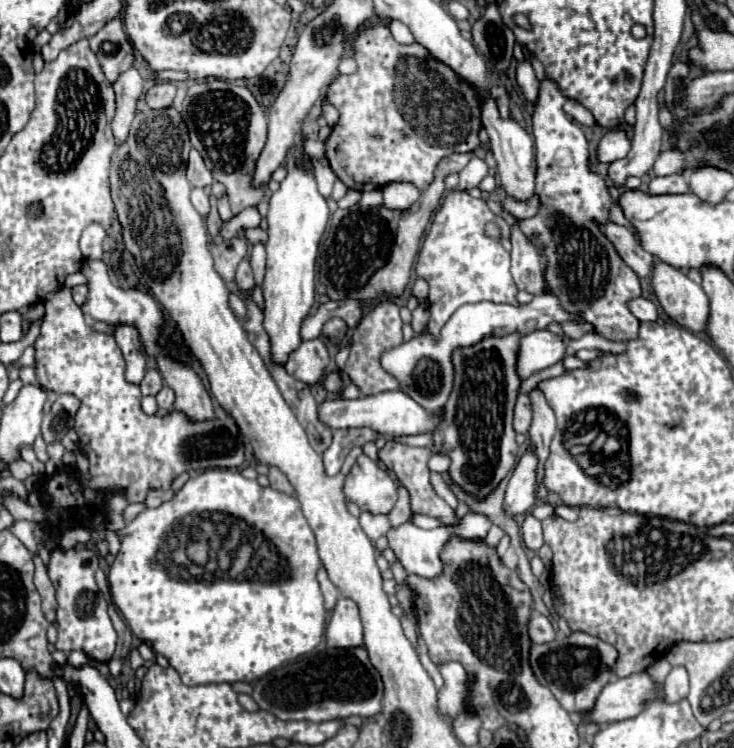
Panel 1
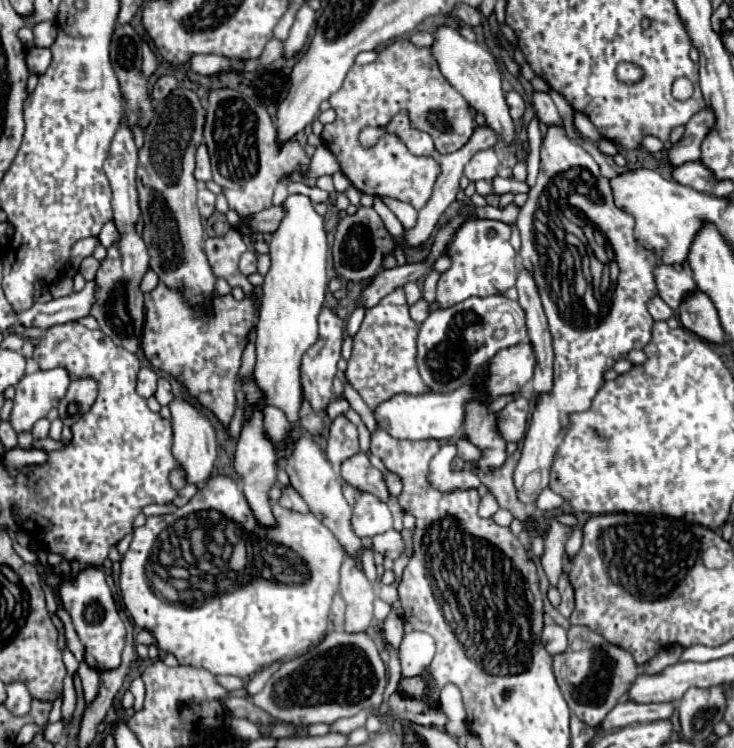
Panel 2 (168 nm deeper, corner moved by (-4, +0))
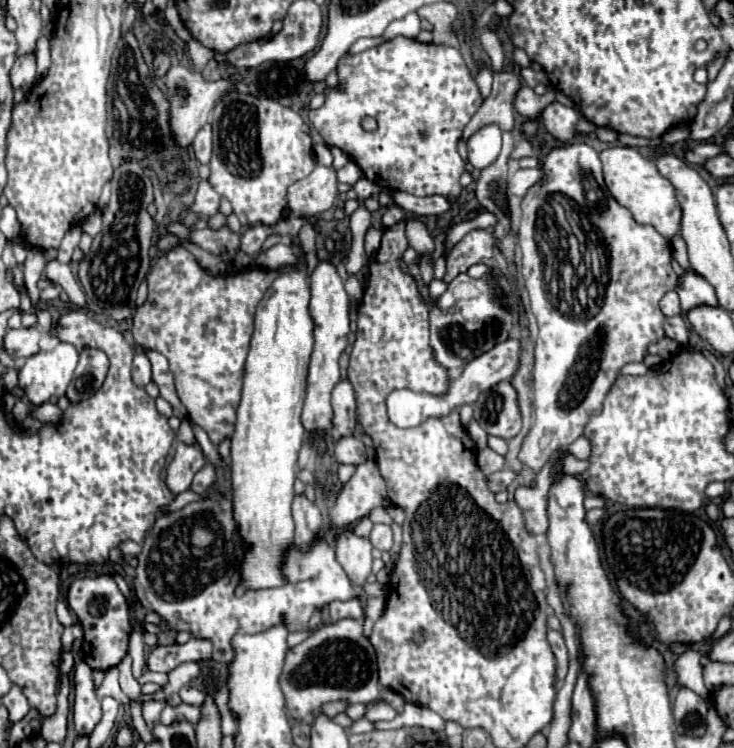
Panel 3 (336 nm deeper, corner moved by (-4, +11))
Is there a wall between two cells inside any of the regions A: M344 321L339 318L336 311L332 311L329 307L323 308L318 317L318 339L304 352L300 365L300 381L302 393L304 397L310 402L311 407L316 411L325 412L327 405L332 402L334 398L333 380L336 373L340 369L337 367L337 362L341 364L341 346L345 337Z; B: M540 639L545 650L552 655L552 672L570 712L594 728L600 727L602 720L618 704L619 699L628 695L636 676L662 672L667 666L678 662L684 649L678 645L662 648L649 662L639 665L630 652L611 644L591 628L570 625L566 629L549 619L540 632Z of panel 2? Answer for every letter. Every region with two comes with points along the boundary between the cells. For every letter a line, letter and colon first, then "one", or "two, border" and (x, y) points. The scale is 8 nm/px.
A: one
B: two, border (568, 629), (566, 647), (559, 653), (552, 655)

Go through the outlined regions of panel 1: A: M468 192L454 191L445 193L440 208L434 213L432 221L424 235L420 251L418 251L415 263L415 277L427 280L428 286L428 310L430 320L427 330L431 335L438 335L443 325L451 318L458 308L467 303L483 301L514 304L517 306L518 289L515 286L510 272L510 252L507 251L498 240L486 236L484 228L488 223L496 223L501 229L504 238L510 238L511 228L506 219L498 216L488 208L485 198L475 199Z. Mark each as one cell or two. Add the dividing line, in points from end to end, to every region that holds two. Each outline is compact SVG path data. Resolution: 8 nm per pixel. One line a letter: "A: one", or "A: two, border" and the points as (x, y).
A: one

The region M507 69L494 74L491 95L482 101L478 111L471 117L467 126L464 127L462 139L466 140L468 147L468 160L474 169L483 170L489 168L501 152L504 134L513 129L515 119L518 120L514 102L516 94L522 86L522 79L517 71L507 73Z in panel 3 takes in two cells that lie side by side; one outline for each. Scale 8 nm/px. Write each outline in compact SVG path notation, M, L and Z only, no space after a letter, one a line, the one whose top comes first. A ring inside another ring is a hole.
M507 69L494 74L491 95L482 101L478 111L464 127L462 139L469 137L485 125L497 124L503 134L513 129L515 119L518 120L514 102L516 94L522 86L522 79L517 71L507 73Z
M497 124L485 125L475 131L469 140L466 140L468 147L468 160L474 169L483 170L489 168L501 152L504 134Z

